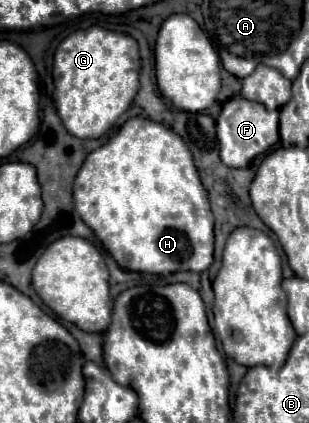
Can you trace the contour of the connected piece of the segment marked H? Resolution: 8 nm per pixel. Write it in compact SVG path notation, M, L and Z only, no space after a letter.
M129 118L101 148L93 150L75 176L73 202L81 220L97 234L117 264L131 272L171 274L179 270L203 272L213 262L213 212L199 180L193 156L171 128L149 118Z

